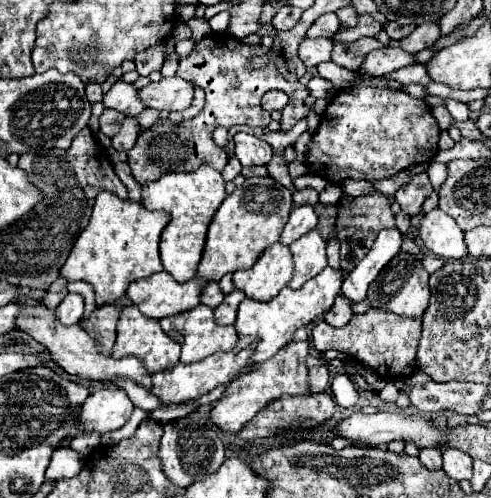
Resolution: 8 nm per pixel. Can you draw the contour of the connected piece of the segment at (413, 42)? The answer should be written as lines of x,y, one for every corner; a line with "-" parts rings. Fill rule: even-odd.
424,23
418,25
406,39
400,41
400,47
404,47
410,53
418,53
422,49
432,47
440,39
440,29
436,23

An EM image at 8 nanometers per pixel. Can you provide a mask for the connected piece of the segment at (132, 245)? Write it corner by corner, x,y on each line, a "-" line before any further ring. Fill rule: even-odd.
110,191
100,193
88,227
76,239
62,267
62,277
66,277
68,282
88,281
94,287
97,306
118,301
132,281
162,271
158,241
168,221
170,215
164,211
150,211
128,199
122,201

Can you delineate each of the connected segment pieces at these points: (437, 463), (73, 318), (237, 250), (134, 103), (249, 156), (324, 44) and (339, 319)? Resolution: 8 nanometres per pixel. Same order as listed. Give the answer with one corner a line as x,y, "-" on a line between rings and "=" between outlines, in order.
424,449
424,451
420,451
418,459
430,469
440,469
442,467
442,451
438,451
438,449
=
68,293
64,297
64,301
56,309
56,317
64,325
78,323
82,319
82,313
84,313
84,299
80,295
76,295
76,293
=
250,177
234,193
230,193
216,211
206,237
206,247
196,275
208,281
220,281
222,275
236,269
248,269
254,259
280,239
280,233
292,211
292,195
274,177
=
116,81
112,85
112,89
104,95
102,99
104,107
116,109
124,115
140,115
140,111
144,111
144,103
138,97
138,89
134,87
134,83
124,83
124,81
=
236,133
234,135
236,143
236,159
242,165
266,165
272,159
272,147
248,133
=
326,37
304,39
298,47
298,55
308,69
316,67
322,61
330,61
330,53
332,53
332,41
=
338,295
336,301
334,301
334,307
324,315
326,323
334,325
334,327
342,327
350,321
352,317
352,301
346,297
346,295

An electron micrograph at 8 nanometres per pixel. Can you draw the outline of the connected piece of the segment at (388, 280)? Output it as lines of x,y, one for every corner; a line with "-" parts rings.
400,251
382,271
380,275
372,281
368,289
368,297
372,307
382,307
388,311
394,311
404,317
422,317
422,313
428,307
430,301
430,287
428,287
430,273
422,267
422,261
416,259
410,253

